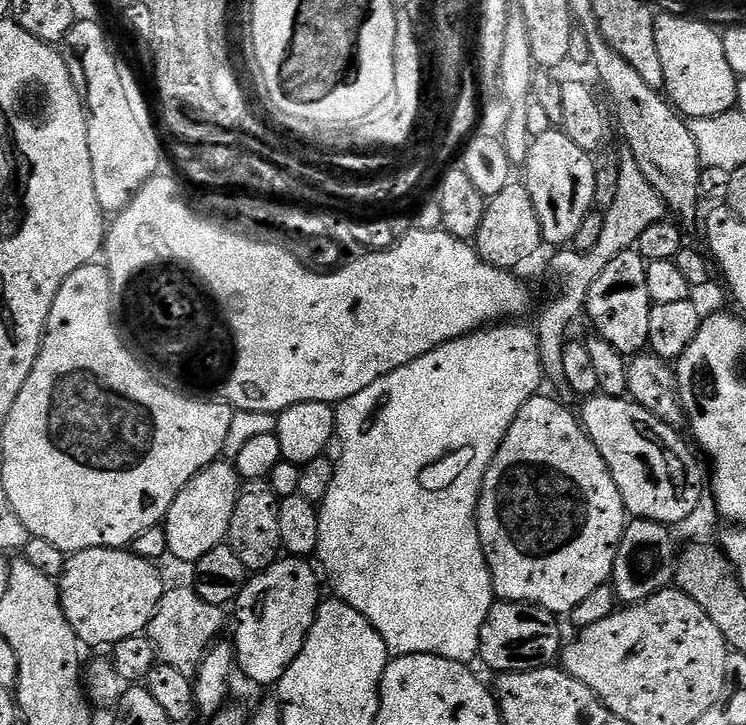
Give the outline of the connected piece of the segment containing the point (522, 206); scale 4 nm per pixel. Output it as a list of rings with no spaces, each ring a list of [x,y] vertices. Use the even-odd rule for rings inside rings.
[[[511,182],[488,200],[486,214],[482,214],[482,226],[474,241],[476,253],[495,268],[516,270],[523,260],[528,260],[544,244],[544,235],[534,210],[534,202],[523,182]]]

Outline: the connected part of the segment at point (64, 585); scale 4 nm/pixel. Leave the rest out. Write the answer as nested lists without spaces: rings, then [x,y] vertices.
[[[91,548],[71,553],[64,561],[64,572],[58,581],[60,605],[80,639],[81,645],[108,644],[114,646],[131,636],[141,635],[154,618],[166,591],[166,583],[153,561],[142,558],[137,552],[124,548]]]

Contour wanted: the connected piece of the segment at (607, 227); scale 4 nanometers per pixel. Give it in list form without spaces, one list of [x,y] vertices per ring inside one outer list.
[[[627,145],[618,150],[619,172],[615,199],[603,211],[602,233],[592,250],[580,253],[573,248],[559,249],[551,262],[550,268],[558,282],[558,294],[548,301],[538,316],[538,324],[534,330],[539,338],[540,361],[542,362],[544,377],[547,383],[552,383],[554,394],[561,404],[573,405],[576,395],[565,375],[563,350],[568,341],[567,332],[579,314],[583,313],[587,305],[590,286],[598,280],[598,275],[606,270],[618,256],[631,251],[647,227],[655,222],[667,219],[668,211],[664,200],[654,190],[654,186],[647,181],[646,176],[639,169],[638,160]]]

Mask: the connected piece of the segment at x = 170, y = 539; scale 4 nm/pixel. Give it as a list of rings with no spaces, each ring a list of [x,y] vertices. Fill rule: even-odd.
[[[228,462],[206,466],[180,491],[170,506],[162,527],[168,543],[168,556],[176,560],[195,562],[202,554],[210,554],[214,546],[225,543],[230,530],[230,518],[234,518],[234,506],[238,502],[242,481],[235,467]]]

